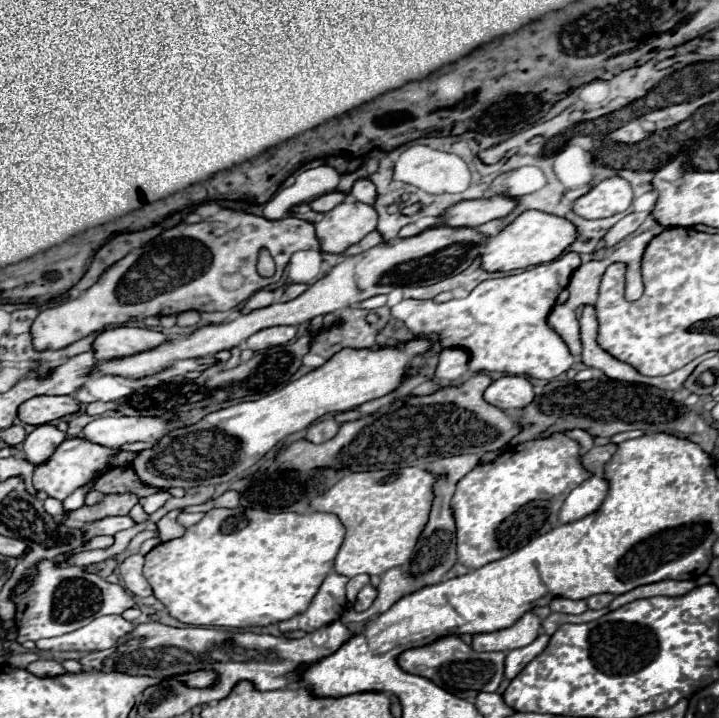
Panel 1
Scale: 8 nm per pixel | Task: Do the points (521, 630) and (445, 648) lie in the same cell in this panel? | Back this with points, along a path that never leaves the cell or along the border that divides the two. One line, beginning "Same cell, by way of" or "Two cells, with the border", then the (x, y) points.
Two cells, with the border (472, 646), (473, 650), (477, 652), (503, 651), (506, 653)

